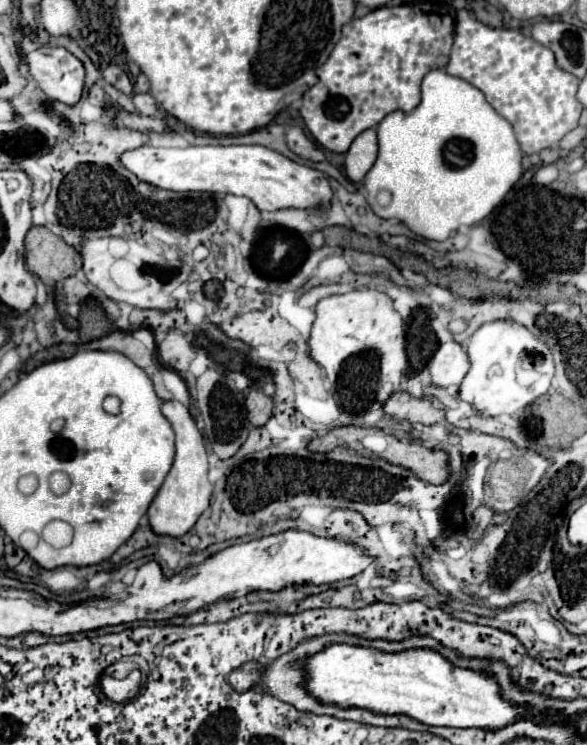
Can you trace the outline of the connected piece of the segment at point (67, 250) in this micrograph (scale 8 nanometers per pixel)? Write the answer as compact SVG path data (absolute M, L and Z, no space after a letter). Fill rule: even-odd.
M32 227L26 235L24 247L24 261L28 271L48 287L54 287L60 279L76 275L76 271L82 267L78 251L46 227Z

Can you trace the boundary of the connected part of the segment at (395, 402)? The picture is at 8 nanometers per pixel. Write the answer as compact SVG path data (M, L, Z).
M394 393L386 405L382 407L386 415L394 417L396 421L408 421L408 423L422 423L422 425L434 425L444 419L444 413L440 409L434 409L428 401L422 399L410 399L408 395L398 397Z

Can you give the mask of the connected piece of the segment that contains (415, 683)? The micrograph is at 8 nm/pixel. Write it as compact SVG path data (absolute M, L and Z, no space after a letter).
M328 645L320 653L304 661L308 683L306 689L318 697L322 703L336 703L340 707L364 707L374 713L394 715L404 713L426 725L444 725L444 727L484 727L500 729L524 717L524 707L510 703L500 697L498 683L480 671L460 669L446 661L442 655L430 649L410 649L402 653L382 653L372 647L354 647L354 645Z

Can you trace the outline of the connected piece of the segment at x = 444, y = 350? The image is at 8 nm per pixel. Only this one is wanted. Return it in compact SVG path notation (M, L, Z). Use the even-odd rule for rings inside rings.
M450 341L446 345L442 345L434 357L428 363L430 369L430 377L432 377L432 385L434 387L454 387L460 385L460 381L464 379L464 375L470 369L470 361L466 351L462 349L462 345Z

